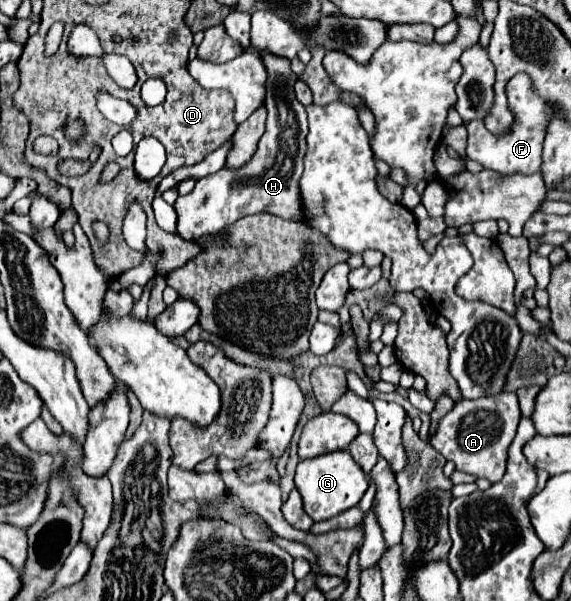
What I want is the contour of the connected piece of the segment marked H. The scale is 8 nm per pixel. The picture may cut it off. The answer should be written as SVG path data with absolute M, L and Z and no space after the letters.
M262 54L266 72L268 72L268 92L266 92L266 110L268 110L268 118L266 118L266 132L260 138L258 150L254 154L254 158L244 164L240 170L218 170L218 174L206 176L202 180L196 182L196 188L186 194L186 196L178 196L174 210L178 214L178 236L182 236L184 240L196 240L202 234L216 234L220 232L224 226L230 226L230 222L236 222L242 216L248 214L258 214L262 210L278 214L282 218L290 218L290 220L302 220L304 218L304 204L302 204L302 196L300 196L300 176L302 176L302 166L304 166L304 154L306 154L306 136L308 136L308 120L306 120L306 110L302 104L296 102L294 98L294 82L296 82L296 74L290 70L288 60L284 58L274 58L272 54Z

